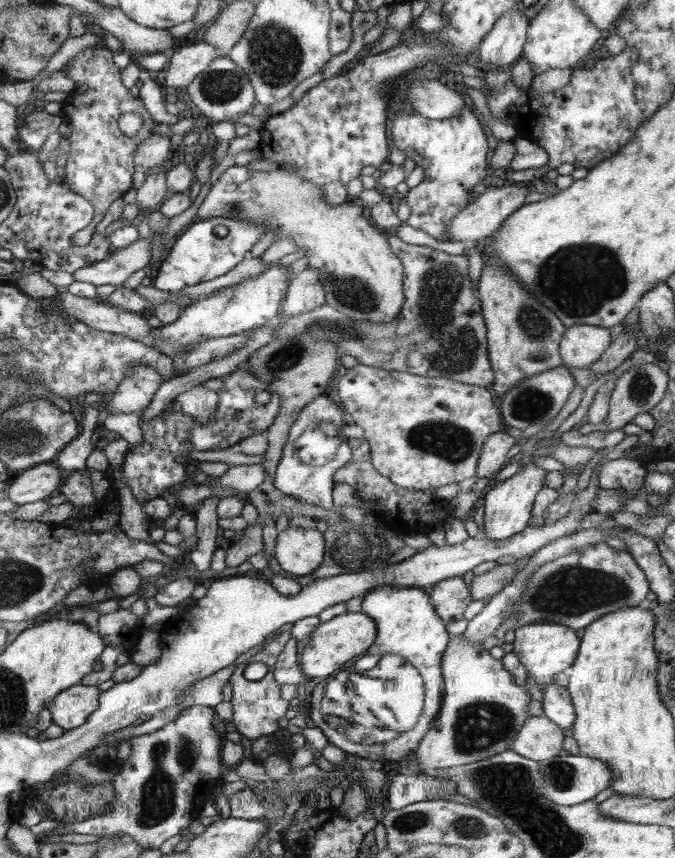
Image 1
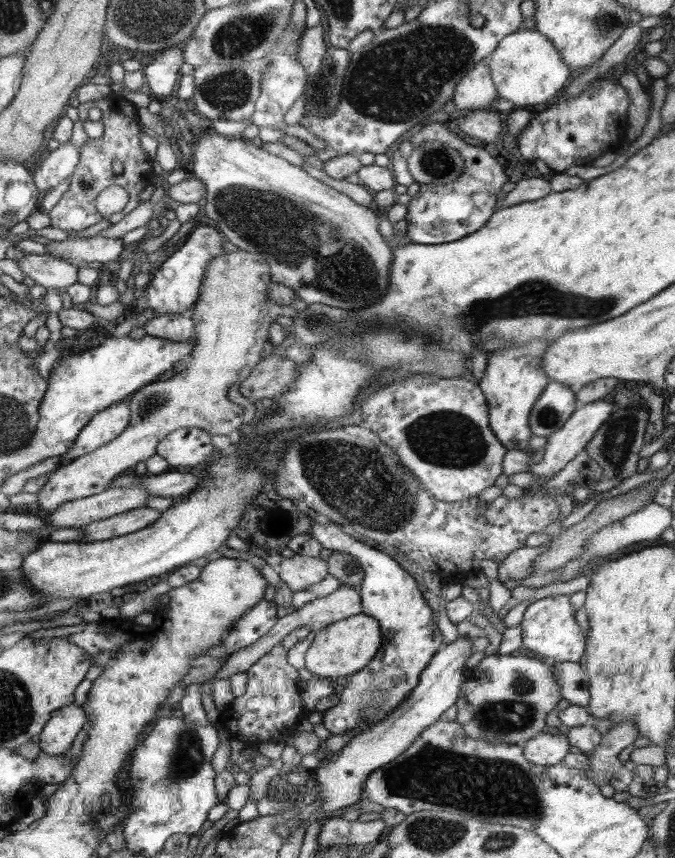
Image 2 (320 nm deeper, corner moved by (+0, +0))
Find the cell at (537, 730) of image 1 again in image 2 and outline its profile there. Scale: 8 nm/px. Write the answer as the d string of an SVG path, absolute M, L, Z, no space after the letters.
M542 732L525 742L523 753L533 764L552 766L562 764L564 757L569 753L569 748L566 735Z

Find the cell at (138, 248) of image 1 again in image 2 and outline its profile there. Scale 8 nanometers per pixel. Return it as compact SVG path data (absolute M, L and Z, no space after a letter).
M26 253L16 261L28 283L41 284L46 289L68 288L77 283L78 267L49 253Z

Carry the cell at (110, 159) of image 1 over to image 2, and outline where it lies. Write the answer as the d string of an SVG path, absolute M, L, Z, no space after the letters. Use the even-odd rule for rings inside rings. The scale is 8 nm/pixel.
M112 91L106 98L80 103L80 106L78 106L80 121L89 120L88 112L92 108L99 108L102 111L100 121L104 124L104 132L99 138L88 137L88 140L79 148L80 160L75 173L69 178L69 188L52 210L48 212L51 226L54 228L79 231L102 222L103 216L97 211L95 200L99 192L112 185L125 188L129 194L129 201L124 210L108 217L112 224L116 224L139 205L141 202L138 197L140 192L153 183L156 178L152 169L152 160L140 147L142 125L139 123L138 108L135 104L125 99L120 92ZM116 160L122 162L122 172L114 172L112 169Z

